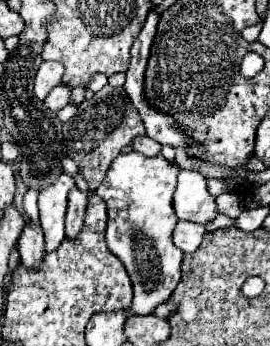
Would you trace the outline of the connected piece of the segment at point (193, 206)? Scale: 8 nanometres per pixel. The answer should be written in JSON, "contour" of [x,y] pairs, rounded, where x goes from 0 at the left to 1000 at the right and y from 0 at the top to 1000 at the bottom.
{"contour":[[[670,494],[641,564],[641,604],[663,633],[767,650],[804,627],[796,569],[767,552],[767,517],[730,494]]]}

